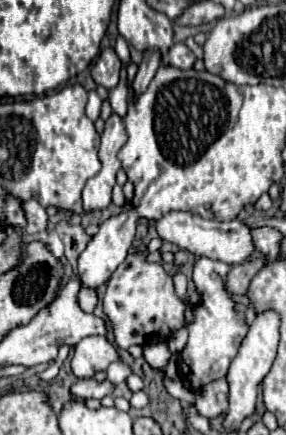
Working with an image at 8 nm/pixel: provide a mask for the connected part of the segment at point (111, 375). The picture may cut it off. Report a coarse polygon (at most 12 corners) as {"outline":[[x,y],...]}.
{"outline":[[112,363],[106,370],[114,387],[126,381],[132,371],[127,365]]}

